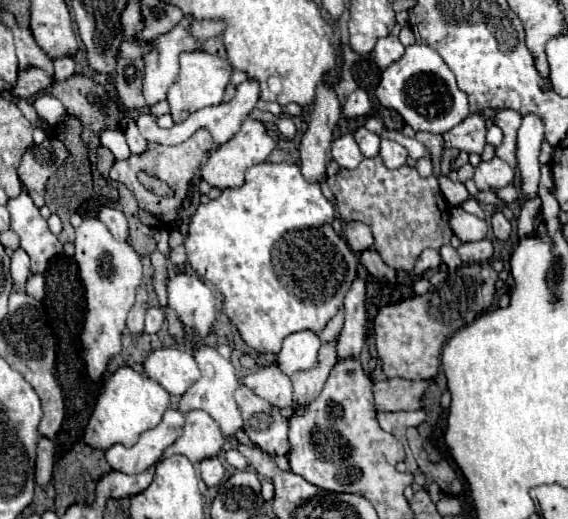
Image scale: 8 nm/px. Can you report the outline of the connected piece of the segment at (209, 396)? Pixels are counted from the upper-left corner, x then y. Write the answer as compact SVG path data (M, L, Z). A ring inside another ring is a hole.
M195 346L195 360L199 364L199 370L201 370L201 378L179 398L177 402L177 410L181 414L187 414L189 410L195 410L195 408L201 408L201 410L207 410L213 420L219 424L223 436L225 436L225 448L237 448L241 442L237 438L237 434L243 430L243 418L241 418L241 412L237 408L237 402L233 398L233 392L237 390L239 386L239 380L235 376L235 368L229 360L225 360L215 348L211 346Z

